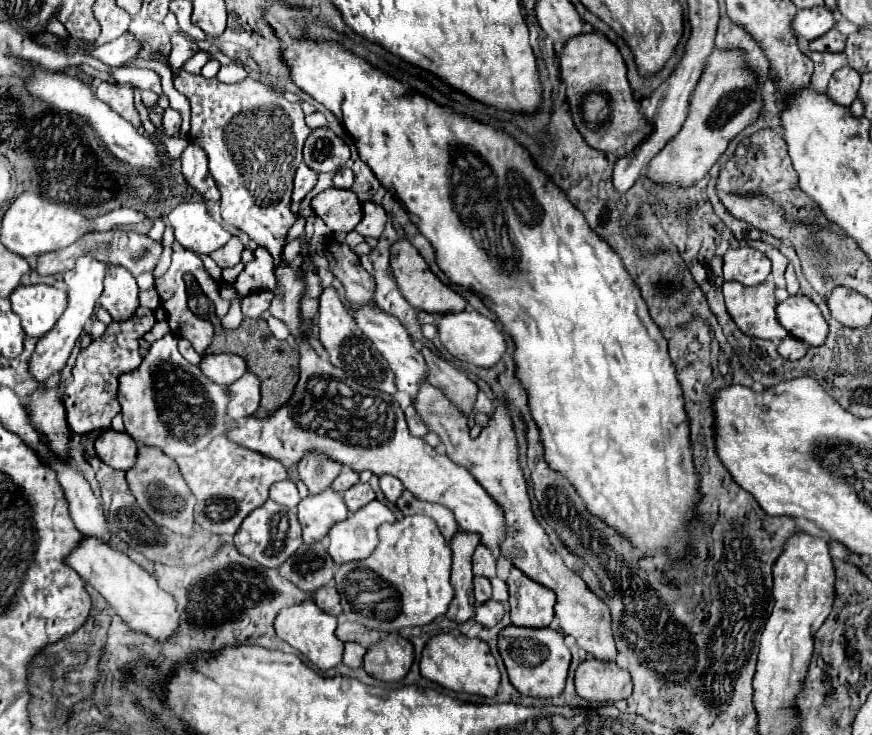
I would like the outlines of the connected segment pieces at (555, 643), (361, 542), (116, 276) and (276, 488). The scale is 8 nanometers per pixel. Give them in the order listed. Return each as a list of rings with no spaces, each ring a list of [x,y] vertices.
[[[509,624],[499,632],[499,654],[505,662],[509,682],[527,696],[553,698],[565,688],[571,654],[563,644],[563,634],[553,628],[517,628]]]
[[[379,500],[369,502],[359,508],[349,518],[337,522],[327,538],[329,538],[329,554],[335,564],[363,560],[377,546],[377,526],[383,522],[395,522],[393,512]]]
[[[111,266],[105,276],[105,290],[99,304],[113,320],[127,320],[139,308],[139,288],[135,278],[121,266]]]
[[[283,480],[283,482],[273,484],[273,488],[269,490],[269,498],[275,500],[277,504],[285,506],[285,508],[291,508],[291,510],[297,508],[297,504],[301,500],[301,496],[297,492],[297,486],[291,480]]]

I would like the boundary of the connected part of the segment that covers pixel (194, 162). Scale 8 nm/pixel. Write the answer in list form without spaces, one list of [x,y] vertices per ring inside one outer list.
[[[189,144],[183,154],[181,154],[181,164],[183,164],[183,176],[185,180],[209,202],[219,200],[219,188],[209,172],[209,162],[205,156],[203,148],[197,148],[197,144]]]

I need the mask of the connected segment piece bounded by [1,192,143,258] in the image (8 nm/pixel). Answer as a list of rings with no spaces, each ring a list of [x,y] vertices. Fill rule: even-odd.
[[[23,192],[5,212],[3,220],[1,220],[1,242],[5,248],[9,248],[11,252],[29,258],[29,256],[41,256],[45,252],[53,252],[53,250],[61,250],[67,248],[69,244],[73,244],[77,238],[81,238],[87,232],[93,230],[113,230],[121,224],[133,224],[139,222],[143,216],[137,218],[135,210],[117,210],[117,212],[109,212],[105,216],[99,218],[85,218],[79,212],[73,212],[65,206],[53,204],[43,200],[41,196],[33,194],[33,192]],[[127,214],[131,214],[127,218]]]

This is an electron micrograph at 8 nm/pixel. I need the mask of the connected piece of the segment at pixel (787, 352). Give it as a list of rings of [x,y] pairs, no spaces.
[[[787,336],[787,338],[781,340],[777,352],[779,352],[783,358],[787,358],[787,360],[799,360],[801,356],[805,356],[807,346],[805,346],[801,340],[797,340],[797,338],[793,338],[793,336]]]

